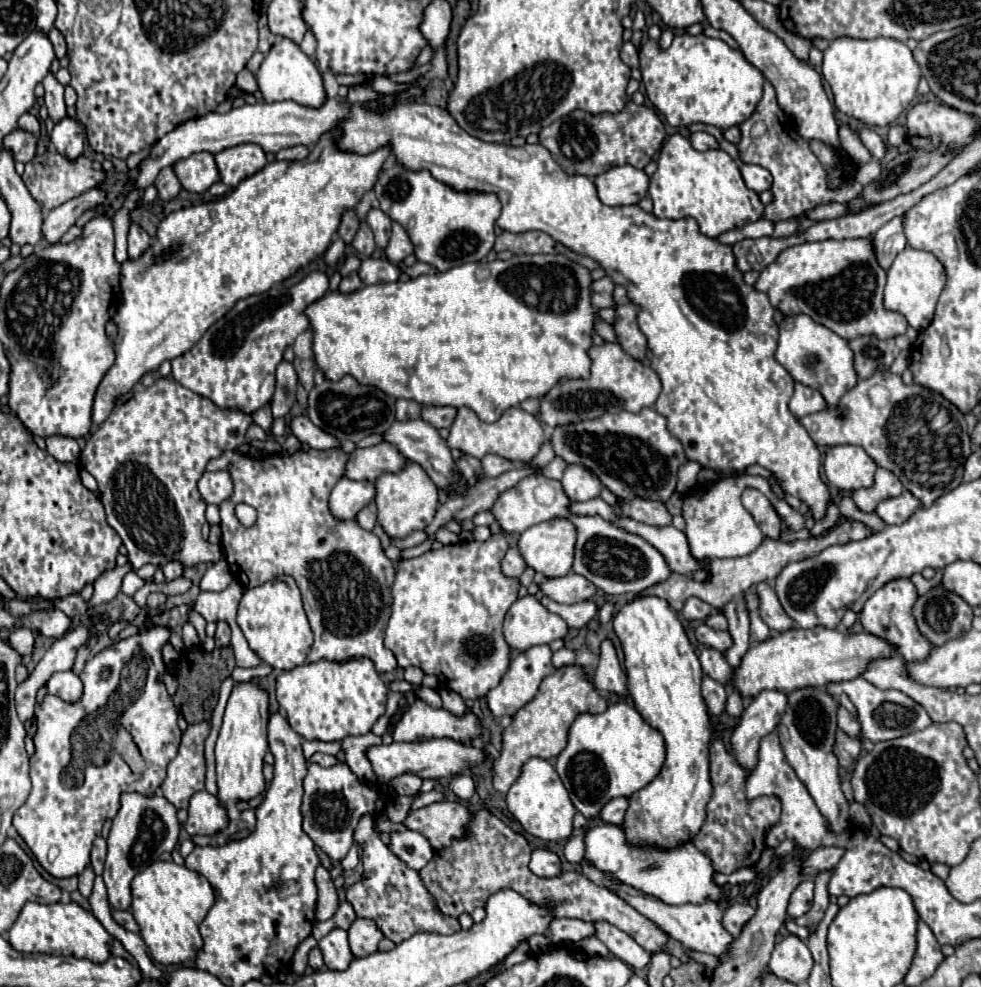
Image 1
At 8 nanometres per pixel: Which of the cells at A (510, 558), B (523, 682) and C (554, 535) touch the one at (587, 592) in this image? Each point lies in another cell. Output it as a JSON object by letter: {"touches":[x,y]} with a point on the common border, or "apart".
{"A":"apart","B":"apart","C":{"touches":[560,576]}}

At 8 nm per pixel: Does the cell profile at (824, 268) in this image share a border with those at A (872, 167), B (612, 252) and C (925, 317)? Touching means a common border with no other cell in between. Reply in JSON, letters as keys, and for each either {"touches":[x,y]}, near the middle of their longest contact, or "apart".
{"A":"apart","B":{"touches":[766,295]},"C":{"touches":[891,309]}}

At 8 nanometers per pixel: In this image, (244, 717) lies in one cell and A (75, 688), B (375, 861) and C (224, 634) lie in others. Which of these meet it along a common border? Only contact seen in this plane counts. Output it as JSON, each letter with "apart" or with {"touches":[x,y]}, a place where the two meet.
{"A":"apart","B":"apart","C":"apart"}

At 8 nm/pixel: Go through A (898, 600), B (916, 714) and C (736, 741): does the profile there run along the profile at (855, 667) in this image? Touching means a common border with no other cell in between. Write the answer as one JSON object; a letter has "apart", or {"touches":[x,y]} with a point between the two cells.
{"A":{"touches":[883,638]},"B":{"touches":[842,681]},"C":{"touches":[767,689]}}

